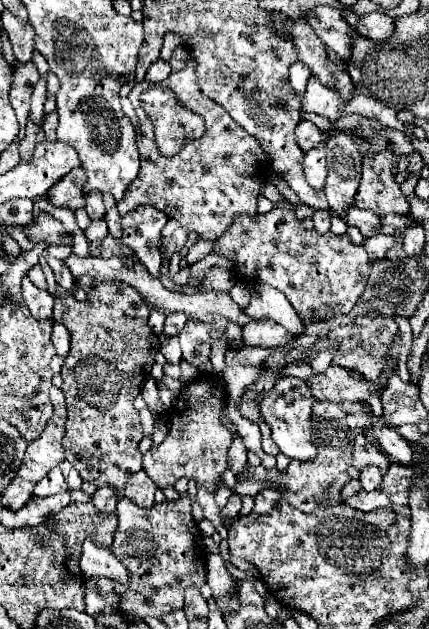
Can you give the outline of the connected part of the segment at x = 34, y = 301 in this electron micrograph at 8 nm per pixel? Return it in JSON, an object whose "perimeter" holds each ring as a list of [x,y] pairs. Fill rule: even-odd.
{"perimeter":[[[27,276],[23,278],[23,298],[35,318],[51,318],[55,298],[47,290],[39,290],[37,286],[33,286]]]}

